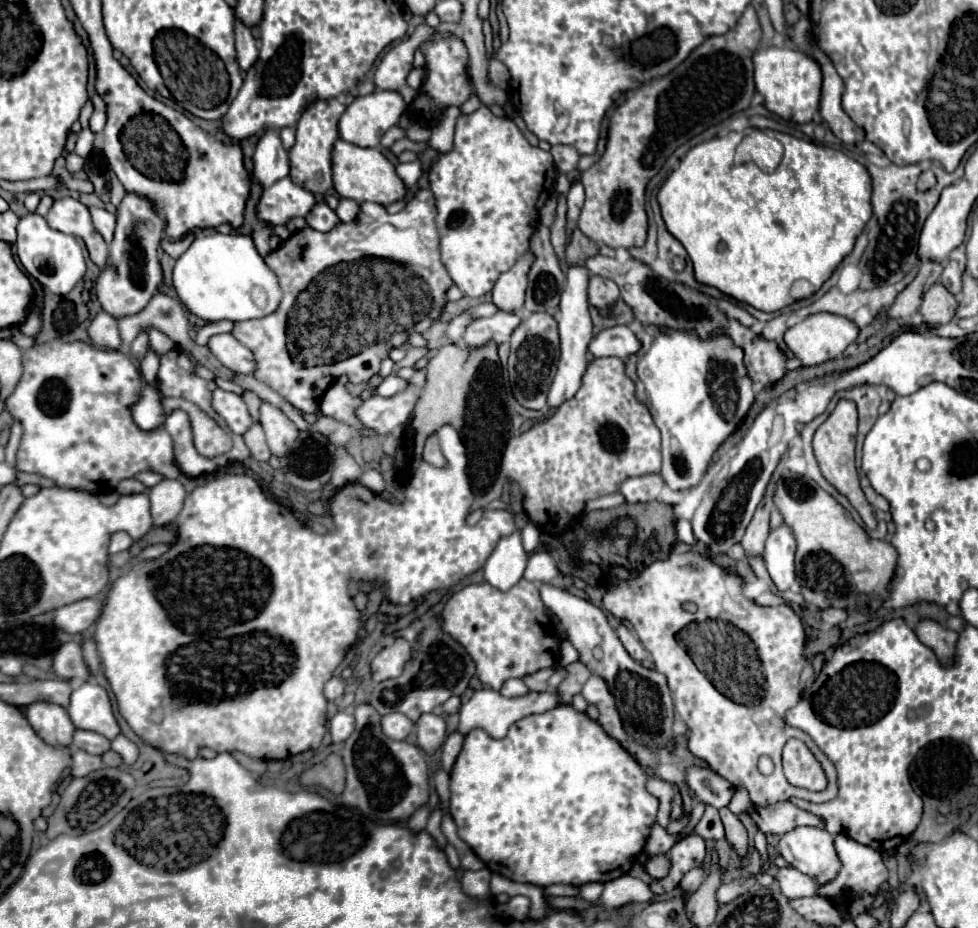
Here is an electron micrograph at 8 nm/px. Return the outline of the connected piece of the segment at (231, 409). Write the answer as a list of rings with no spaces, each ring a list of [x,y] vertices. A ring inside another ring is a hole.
[[[216,389],[214,397],[212,397],[212,407],[226,421],[226,425],[238,435],[242,435],[254,423],[242,397],[236,393]]]

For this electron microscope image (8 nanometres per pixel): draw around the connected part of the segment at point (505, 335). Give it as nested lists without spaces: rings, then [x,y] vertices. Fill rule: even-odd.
[[[498,311],[492,317],[484,317],[484,319],[476,319],[464,333],[464,345],[474,349],[474,347],[482,347],[488,341],[508,341],[512,331],[520,325],[522,317],[518,313],[504,313]]]

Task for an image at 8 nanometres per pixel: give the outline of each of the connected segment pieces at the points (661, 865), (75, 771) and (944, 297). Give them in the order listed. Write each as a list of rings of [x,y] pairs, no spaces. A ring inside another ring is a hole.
[[[662,855],[662,857],[650,857],[646,863],[644,863],[646,871],[654,877],[654,879],[662,879],[668,875],[670,871],[670,861],[668,861],[668,855]]]
[[[76,749],[72,753],[72,775],[74,777],[86,777],[88,773],[102,769],[102,767],[104,767],[104,763],[102,763],[102,757],[98,757],[98,755],[90,755],[80,749]]]
[[[934,283],[928,293],[924,295],[924,301],[920,305],[920,313],[924,315],[928,325],[942,325],[948,323],[954,313],[956,313],[956,299],[952,293],[948,293],[948,289],[944,289],[944,285]]]

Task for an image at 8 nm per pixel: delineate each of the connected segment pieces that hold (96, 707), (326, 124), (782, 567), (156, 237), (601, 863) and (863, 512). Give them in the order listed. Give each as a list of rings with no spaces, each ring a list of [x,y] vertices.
[[[86,681],[72,691],[68,715],[76,729],[96,731],[110,741],[120,735],[120,725],[114,717],[110,697],[106,689],[96,683]]]
[[[322,99],[312,103],[300,117],[296,125],[296,143],[288,151],[290,159],[290,177],[296,185],[312,191],[312,193],[326,193],[332,189],[332,165],[330,165],[330,151],[332,143],[338,139],[338,119],[344,113],[344,105],[338,99]]]
[[[780,525],[778,529],[770,531],[762,559],[778,591],[786,591],[794,585],[796,579],[794,551],[796,551],[796,541],[786,525]]]
[[[126,193],[116,213],[114,241],[108,247],[108,263],[96,281],[96,293],[106,313],[120,319],[134,315],[146,307],[154,291],[162,283],[162,265],[158,261],[158,247],[164,237],[166,221],[154,211],[148,197]]]
[[[558,705],[552,711],[546,711],[542,715],[528,715],[514,723],[504,739],[492,739],[486,731],[482,729],[472,729],[466,739],[464,747],[456,759],[456,765],[450,773],[450,813],[454,817],[454,823],[458,827],[460,839],[464,839],[472,851],[484,861],[484,865],[494,873],[516,881],[516,883],[532,883],[538,887],[548,887],[554,883],[570,883],[570,885],[584,885],[592,881],[612,881],[630,871],[634,861],[638,859],[640,851],[644,849],[646,837],[650,833],[652,823],[656,821],[656,811],[658,811],[658,799],[652,797],[646,787],[646,773],[644,769],[636,763],[636,759],[612,737],[600,729],[596,721],[592,721],[586,713],[576,711],[572,705]]]
[[[840,399],[836,409],[830,413],[830,417],[816,429],[812,447],[814,447],[814,457],[820,465],[820,471],[824,475],[824,479],[836,487],[850,503],[852,507],[860,513],[864,525],[868,529],[876,529],[876,517],[874,511],[870,507],[870,503],[866,501],[860,483],[858,483],[858,471],[856,471],[856,463],[854,463],[854,437],[856,437],[856,425],[858,425],[858,413],[856,413],[856,405],[848,399]]]

